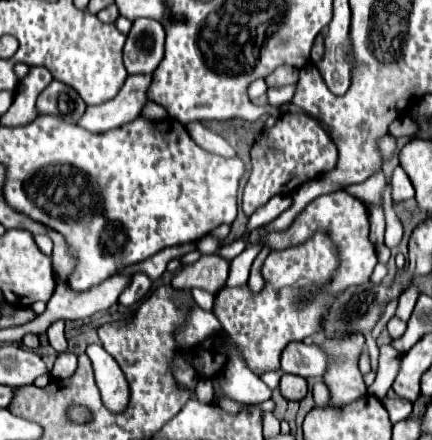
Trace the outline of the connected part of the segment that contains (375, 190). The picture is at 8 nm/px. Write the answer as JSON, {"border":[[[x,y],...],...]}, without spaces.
{"border":[[[377,170],[371,178],[367,178],[361,184],[355,184],[351,188],[347,188],[349,194],[357,196],[359,200],[363,200],[365,204],[375,204],[375,206],[383,206],[383,188],[387,186],[385,174],[383,170]]]}

